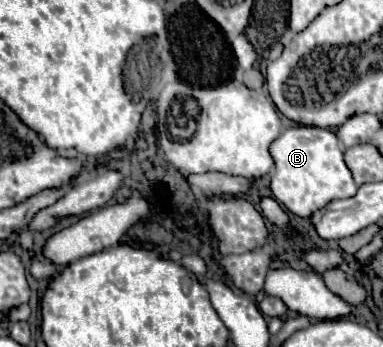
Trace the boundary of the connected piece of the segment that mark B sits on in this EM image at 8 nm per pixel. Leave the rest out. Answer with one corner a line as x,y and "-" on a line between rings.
292,126
286,128
270,146
274,158
272,194
292,214
308,218
316,208
324,208
330,200
350,198
356,194
352,172
344,162
344,150
332,130
316,126

